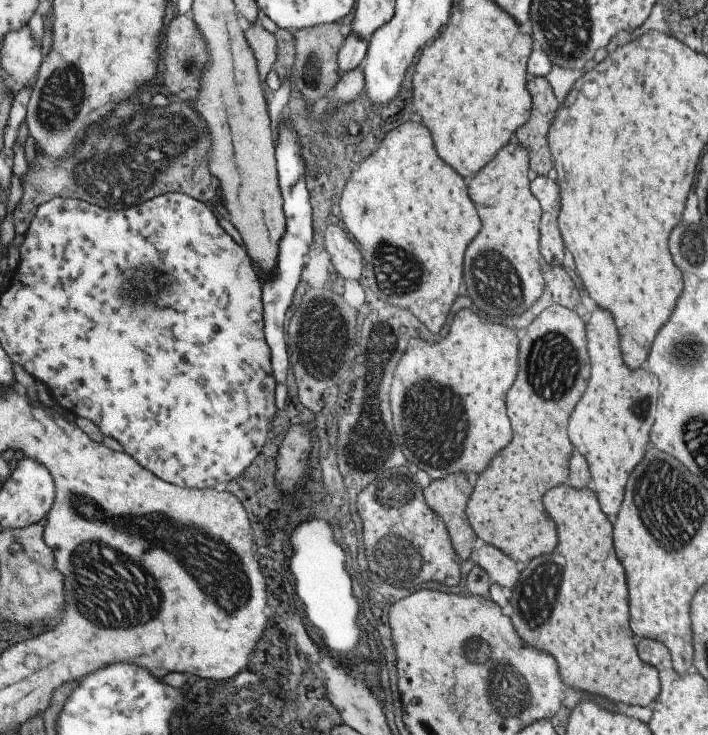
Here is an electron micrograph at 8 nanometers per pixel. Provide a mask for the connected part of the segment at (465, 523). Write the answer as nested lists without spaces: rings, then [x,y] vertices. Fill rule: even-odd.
[[[463,473],[449,474],[441,480],[432,480],[428,486],[422,489],[425,504],[443,521],[451,546],[459,561],[467,560],[471,550],[479,544],[477,536],[473,532],[467,516],[465,516],[465,505],[471,496],[472,487],[467,481],[467,475]]]

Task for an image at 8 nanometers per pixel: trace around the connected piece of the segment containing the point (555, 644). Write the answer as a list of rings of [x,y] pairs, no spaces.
[[[555,486],[543,494],[543,508],[557,526],[557,546],[551,554],[535,556],[519,572],[517,582],[511,588],[508,602],[512,612],[509,620],[517,636],[527,640],[533,648],[549,652],[557,660],[561,682],[565,688],[577,688],[583,692],[603,696],[607,700],[627,706],[646,706],[659,694],[658,674],[653,666],[643,664],[637,658],[633,636],[627,624],[627,590],[623,568],[615,558],[611,546],[611,524],[601,512],[594,491],[573,490],[569,486]]]

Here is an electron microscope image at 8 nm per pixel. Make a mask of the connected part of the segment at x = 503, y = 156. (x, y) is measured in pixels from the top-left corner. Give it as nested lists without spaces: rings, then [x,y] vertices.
[[[507,143],[473,174],[467,186],[481,228],[465,250],[463,284],[471,302],[489,316],[521,314],[543,294],[544,280],[538,262],[541,208],[529,190],[527,170],[527,152],[519,143]]]

